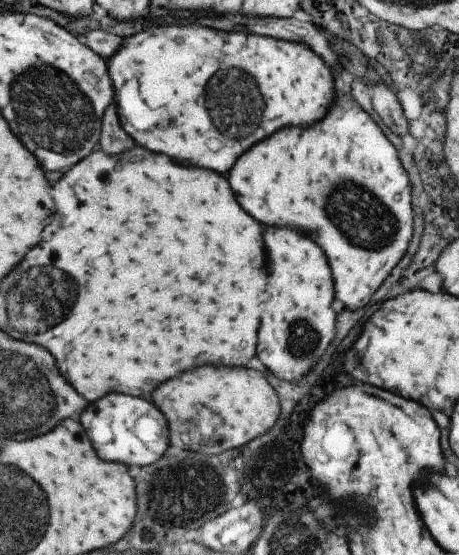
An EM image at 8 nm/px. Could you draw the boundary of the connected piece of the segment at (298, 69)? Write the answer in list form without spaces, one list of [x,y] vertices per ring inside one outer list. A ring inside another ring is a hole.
[[[198,25],[154,27],[154,31],[149,29],[131,35],[106,60],[106,67],[114,89],[115,112],[120,127],[131,139],[154,153],[168,155],[176,163],[198,165],[220,173],[226,173],[242,151],[272,131],[318,121],[332,101],[331,70],[306,45],[248,33],[216,31]],[[208,101],[212,101],[212,113],[208,113]],[[208,139],[218,143],[208,145]]]

